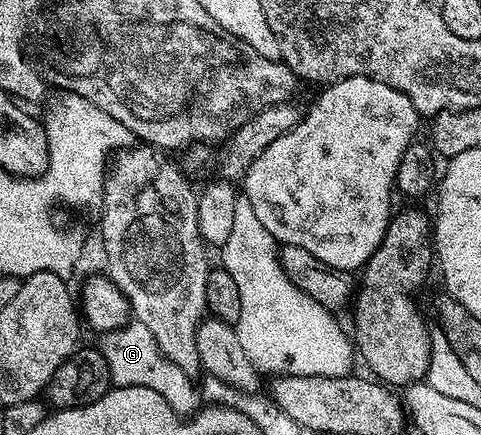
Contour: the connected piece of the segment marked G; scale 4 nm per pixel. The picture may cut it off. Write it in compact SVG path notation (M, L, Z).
M134 320L128 321L121 330L112 330L100 341L102 342L99 343L99 349L109 364L111 380L115 386L152 388L153 392L165 399L169 408L182 418L190 417L198 409L200 402L191 382L192 377L164 357L152 332L145 324Z

